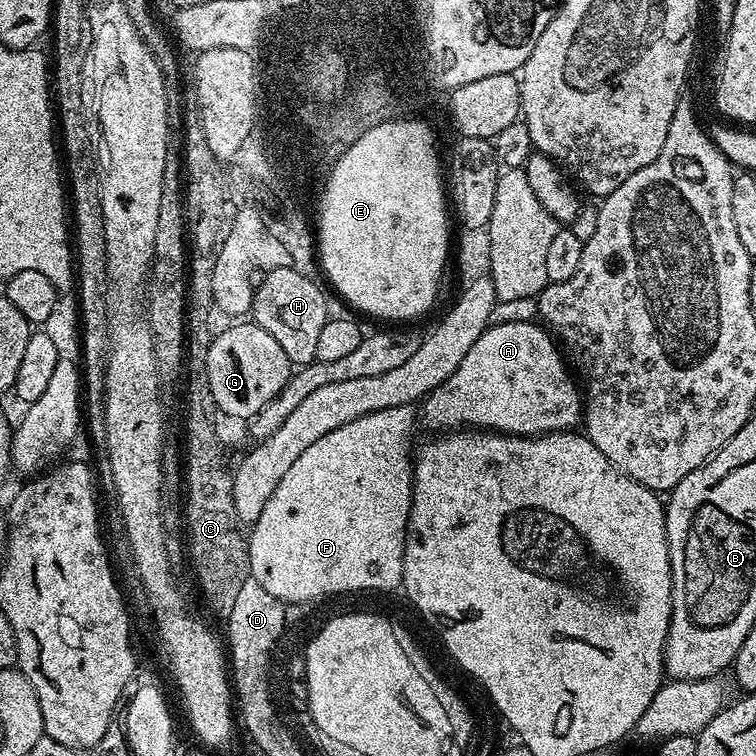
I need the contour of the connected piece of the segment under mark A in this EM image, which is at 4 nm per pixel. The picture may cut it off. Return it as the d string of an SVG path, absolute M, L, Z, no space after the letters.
M504 320L501 324L496 322L489 326L478 338L478 342L470 346L470 354L462 358L462 366L458 366L458 370L454 370L454 374L450 374L446 382L442 382L424 397L422 407L424 407L425 426L440 428L436 430L463 428L491 430L506 436L530 437L544 436L547 432L567 432L575 429L582 420L581 389L553 333L547 327L536 324L531 324L528 320Z

